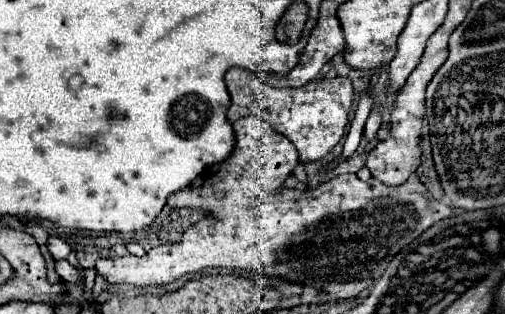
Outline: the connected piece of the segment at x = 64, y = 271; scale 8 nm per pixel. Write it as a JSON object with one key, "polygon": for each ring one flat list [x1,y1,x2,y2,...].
{"polygon":[[57,261,55,269,57,269,57,273,59,273,59,277,61,277,63,281,67,279,67,281,71,281,71,283,79,283,79,285,83,285,79,271,77,271,73,265,69,265,67,261]]}

